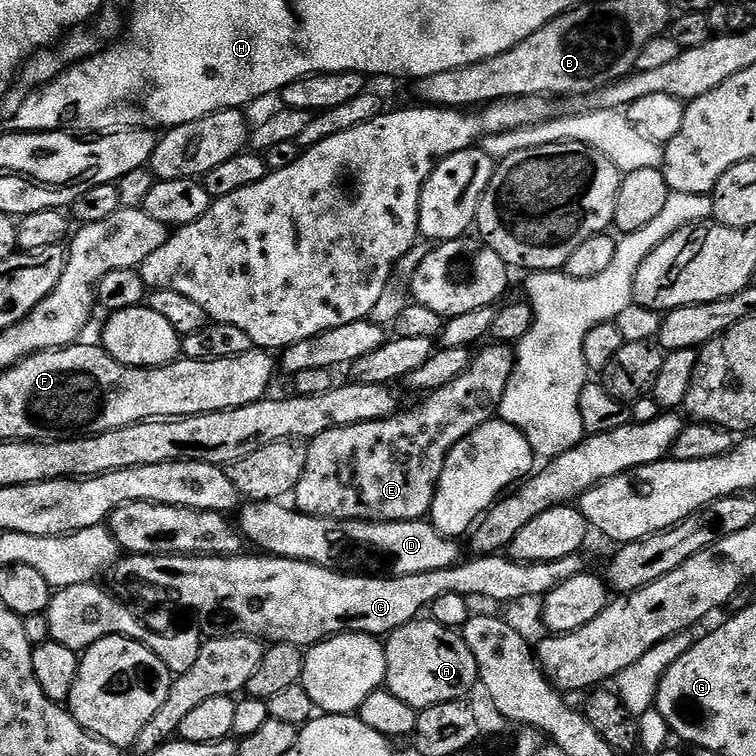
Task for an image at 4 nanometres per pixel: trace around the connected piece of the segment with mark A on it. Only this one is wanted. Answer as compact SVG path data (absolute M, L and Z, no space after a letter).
M411 620L406 626L388 633L383 645L386 654L384 684L388 692L418 710L438 706L438 702L463 700L472 687L477 687L480 675L470 646L466 646L457 629L442 626L437 620Z

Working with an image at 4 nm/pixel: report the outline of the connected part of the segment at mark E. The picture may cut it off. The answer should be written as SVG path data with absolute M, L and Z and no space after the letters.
M508 346L481 347L472 364L454 382L427 393L421 404L397 411L385 420L362 422L326 430L307 441L306 470L294 493L294 507L327 520L373 520L374 522L410 522L425 519L432 511L434 494L442 474L442 466L454 446L466 434L478 430L500 411L502 394L516 368L516 353Z

